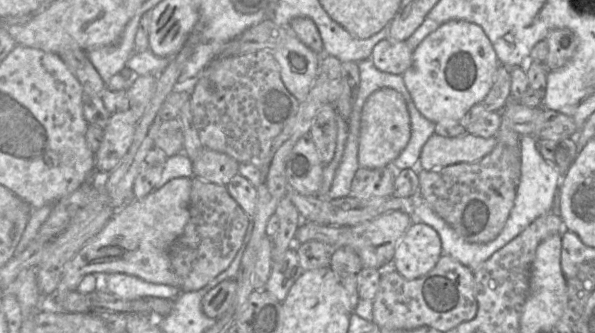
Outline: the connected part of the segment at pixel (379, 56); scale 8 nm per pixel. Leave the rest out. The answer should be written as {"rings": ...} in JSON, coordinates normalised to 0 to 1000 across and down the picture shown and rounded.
{"rings":[[[644,117],[627,141],[622,180],[640,216],[676,225],[692,192],[692,156],[681,123]]]}

